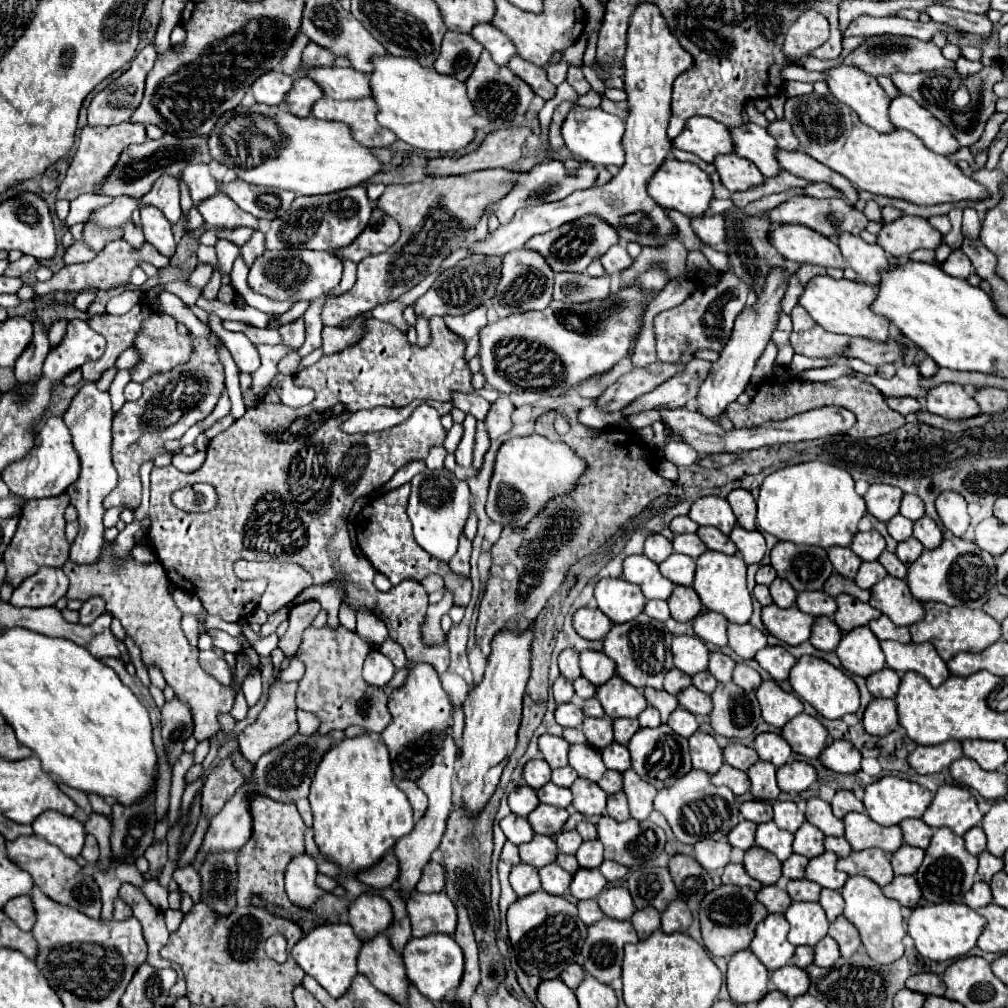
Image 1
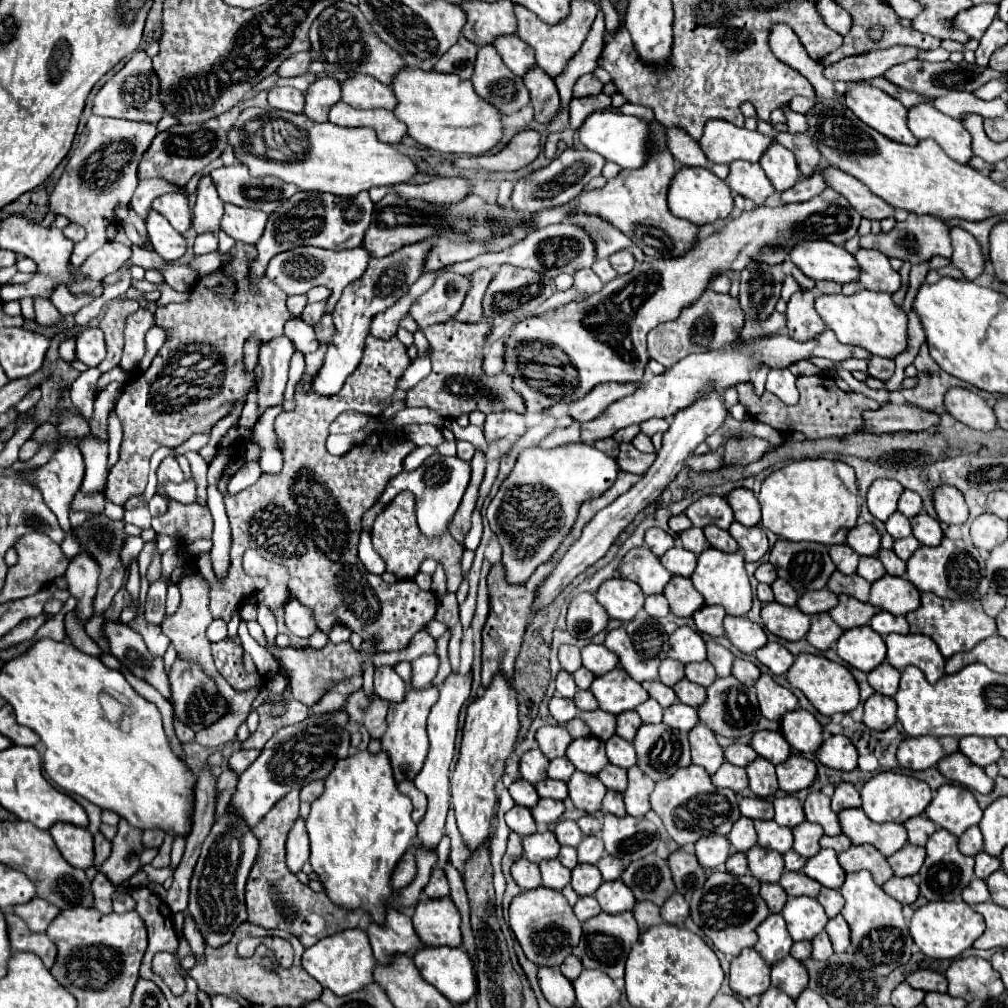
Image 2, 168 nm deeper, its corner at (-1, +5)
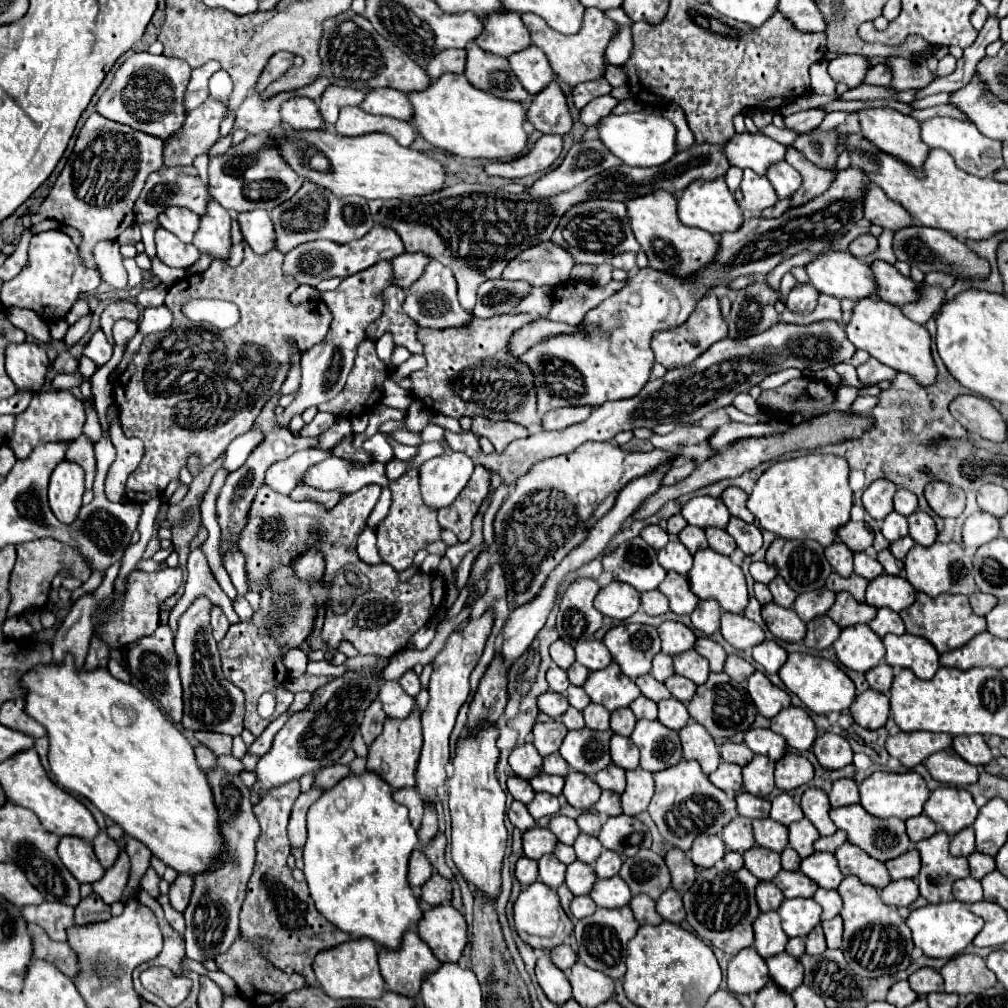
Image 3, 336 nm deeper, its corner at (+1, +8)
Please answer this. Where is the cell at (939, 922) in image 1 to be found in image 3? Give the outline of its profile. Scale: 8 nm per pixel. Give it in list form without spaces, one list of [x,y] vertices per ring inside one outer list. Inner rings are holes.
[[[951,900],[943,904],[927,904],[909,914],[907,926],[913,932],[913,942],[929,958],[953,958],[973,942],[973,936],[983,928],[983,918],[975,916],[963,902]]]

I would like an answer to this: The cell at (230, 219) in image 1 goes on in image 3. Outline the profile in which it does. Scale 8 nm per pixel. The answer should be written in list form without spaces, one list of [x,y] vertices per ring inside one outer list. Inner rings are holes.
[[[255,210],[255,212],[241,212],[237,214],[237,222],[241,226],[243,240],[257,252],[265,254],[275,248],[271,242],[275,238],[273,232],[273,222],[265,210]]]

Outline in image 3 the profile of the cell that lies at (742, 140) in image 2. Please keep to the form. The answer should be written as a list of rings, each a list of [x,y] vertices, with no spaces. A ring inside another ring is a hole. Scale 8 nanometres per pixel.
[[[743,132],[735,134],[727,144],[723,144],[723,152],[731,166],[751,168],[753,172],[763,176],[771,162],[783,160],[785,146],[761,132]]]

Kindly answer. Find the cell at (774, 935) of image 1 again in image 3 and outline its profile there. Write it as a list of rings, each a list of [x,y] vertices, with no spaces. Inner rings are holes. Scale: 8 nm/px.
[[[761,912],[753,924],[753,930],[755,930],[755,948],[759,956],[771,958],[785,950],[789,938],[779,924],[777,912]]]

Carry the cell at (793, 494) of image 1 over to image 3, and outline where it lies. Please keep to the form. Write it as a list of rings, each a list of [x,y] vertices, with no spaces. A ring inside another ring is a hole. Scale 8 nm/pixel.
[[[805,454],[793,460],[775,462],[767,468],[749,500],[747,508],[755,514],[761,528],[785,540],[817,540],[821,546],[835,542],[839,526],[849,522],[853,492],[849,488],[847,460],[833,454]]]

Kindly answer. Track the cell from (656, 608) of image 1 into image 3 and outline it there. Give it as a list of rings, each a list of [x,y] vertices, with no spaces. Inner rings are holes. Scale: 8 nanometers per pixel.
[[[651,590],[651,592],[643,592],[641,594],[641,610],[645,614],[657,616],[657,614],[665,614],[669,610],[669,600],[667,596],[663,596],[659,590]]]

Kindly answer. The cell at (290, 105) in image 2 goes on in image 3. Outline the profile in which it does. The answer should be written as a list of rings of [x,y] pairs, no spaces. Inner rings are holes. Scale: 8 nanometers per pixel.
[[[305,96],[289,98],[281,104],[281,120],[291,124],[295,130],[309,130],[309,128],[325,128],[325,122],[319,114],[317,102]]]

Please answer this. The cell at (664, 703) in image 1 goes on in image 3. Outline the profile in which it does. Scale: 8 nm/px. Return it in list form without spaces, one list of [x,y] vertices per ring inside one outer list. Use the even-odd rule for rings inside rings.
[[[651,674],[639,676],[639,678],[635,680],[635,684],[641,688],[643,696],[651,698],[653,702],[659,702],[659,700],[663,700],[663,698],[669,698],[669,696],[671,696],[671,692],[667,690],[667,686],[665,686],[663,682],[655,680]]]

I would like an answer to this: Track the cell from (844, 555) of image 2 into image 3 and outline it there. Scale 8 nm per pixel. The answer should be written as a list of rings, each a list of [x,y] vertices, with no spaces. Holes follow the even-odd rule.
[[[833,542],[831,546],[827,546],[825,556],[837,574],[841,576],[853,574],[853,552],[843,542]]]

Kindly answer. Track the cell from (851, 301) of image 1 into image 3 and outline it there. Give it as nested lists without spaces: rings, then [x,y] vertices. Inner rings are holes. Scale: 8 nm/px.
[[[873,296],[857,300],[853,306],[851,320],[847,324],[843,324],[843,330],[845,330],[847,338],[855,344],[855,348],[867,350],[879,362],[883,362],[899,372],[909,372],[911,376],[915,376],[919,380],[919,384],[935,382],[937,368],[931,358],[931,336],[925,326],[903,316],[899,306],[887,304]]]

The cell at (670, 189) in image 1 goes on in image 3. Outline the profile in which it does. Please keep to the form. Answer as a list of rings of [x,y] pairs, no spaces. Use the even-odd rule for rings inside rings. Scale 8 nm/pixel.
[[[695,180],[691,182],[677,200],[677,214],[685,226],[695,226],[711,234],[733,232],[743,224],[741,210],[729,192],[725,180]]]

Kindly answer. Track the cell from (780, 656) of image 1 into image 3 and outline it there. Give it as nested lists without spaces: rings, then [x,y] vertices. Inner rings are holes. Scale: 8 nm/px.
[[[765,640],[753,648],[753,660],[761,664],[767,674],[775,674],[785,664],[787,652],[777,642]]]

